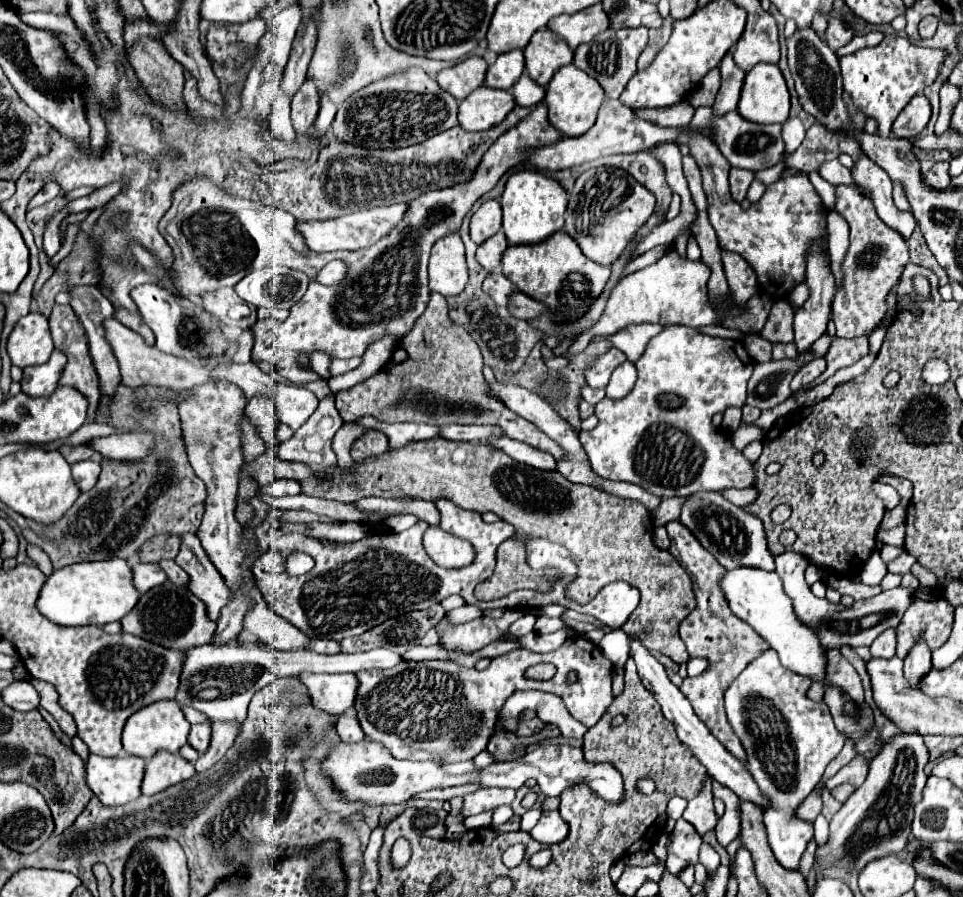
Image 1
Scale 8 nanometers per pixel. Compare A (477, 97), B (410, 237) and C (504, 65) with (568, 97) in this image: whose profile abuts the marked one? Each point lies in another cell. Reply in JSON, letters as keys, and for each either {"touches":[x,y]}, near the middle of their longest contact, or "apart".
{"A":"apart","B":{"touches":[550,121]},"C":"apart"}

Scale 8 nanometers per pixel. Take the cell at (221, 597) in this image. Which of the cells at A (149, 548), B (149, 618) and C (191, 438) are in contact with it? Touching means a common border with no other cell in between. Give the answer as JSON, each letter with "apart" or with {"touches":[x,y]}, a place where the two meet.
{"A":{"touches":[180,547]},"B":{"touches":[202,602]},"C":{"touches":[211,561]}}

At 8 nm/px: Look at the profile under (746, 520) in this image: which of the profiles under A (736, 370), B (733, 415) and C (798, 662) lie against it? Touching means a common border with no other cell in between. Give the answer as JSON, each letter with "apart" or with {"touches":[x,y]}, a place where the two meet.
{"A":{"touches":[703,491]},"B":"apart","C":{"touches":[749,567]}}

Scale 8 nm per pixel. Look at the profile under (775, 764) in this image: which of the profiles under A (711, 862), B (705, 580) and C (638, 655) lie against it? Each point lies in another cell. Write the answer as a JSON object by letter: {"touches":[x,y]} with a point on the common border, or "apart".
{"A":"apart","B":{"touches":[725,710]},"C":{"touches":[755,783]}}

